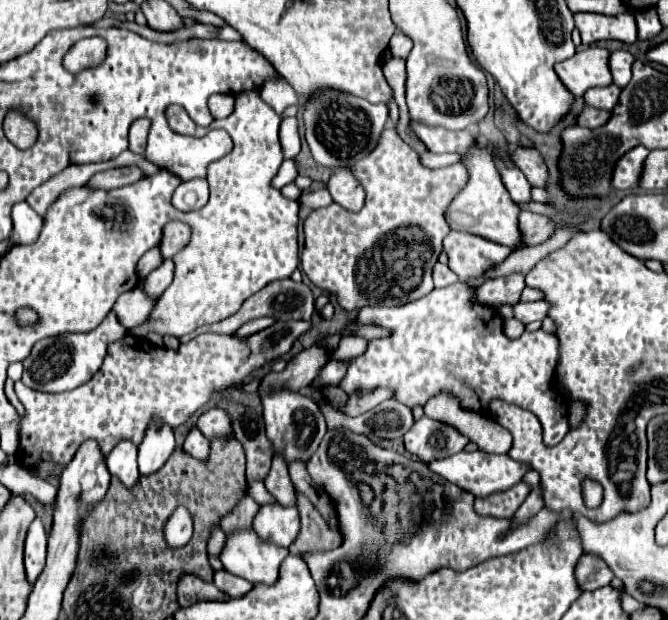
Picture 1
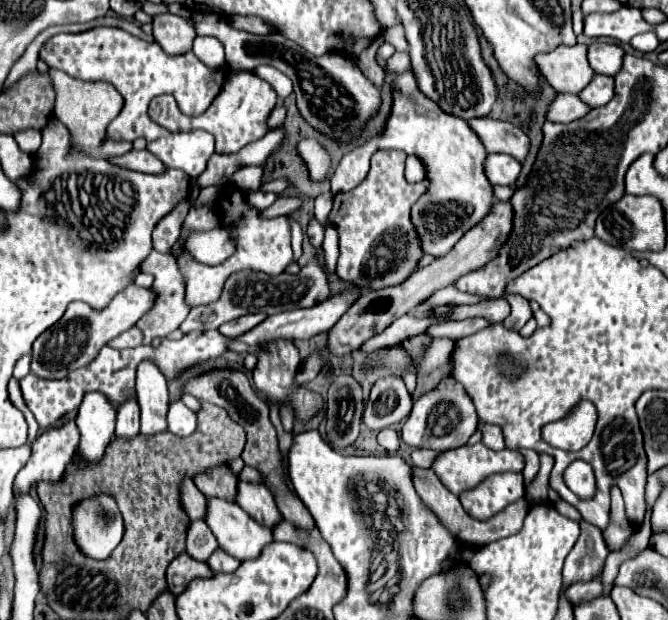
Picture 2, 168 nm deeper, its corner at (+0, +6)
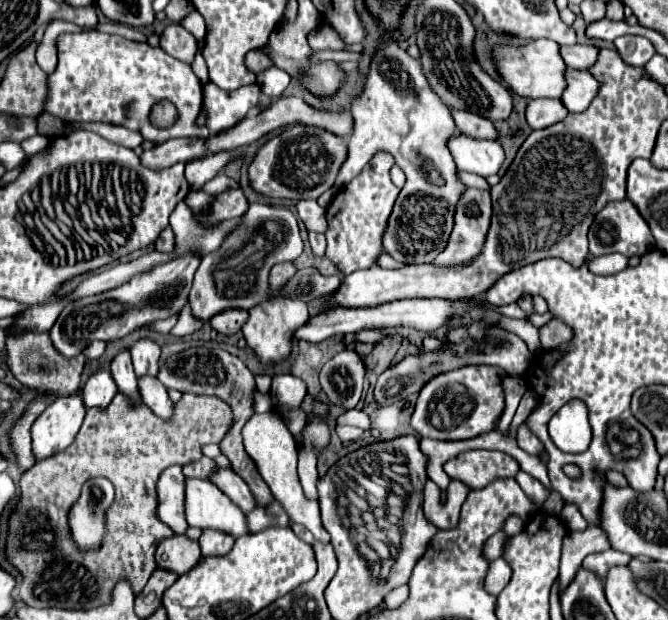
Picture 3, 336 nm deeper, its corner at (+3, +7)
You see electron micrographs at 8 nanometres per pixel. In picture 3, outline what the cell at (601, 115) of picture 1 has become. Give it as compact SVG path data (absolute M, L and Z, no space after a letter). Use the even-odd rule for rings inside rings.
M535 98L535 100L529 100L527 112L525 112L527 122L533 130L557 124L557 122L565 120L567 114L569 114L569 110L561 102L561 98Z

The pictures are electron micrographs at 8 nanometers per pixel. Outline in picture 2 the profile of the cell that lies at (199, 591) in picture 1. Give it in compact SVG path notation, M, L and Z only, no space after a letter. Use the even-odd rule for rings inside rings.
M184 551L184 555L178 555L168 565L168 571L166 571L168 591L172 591L174 595L180 595L192 579L210 577L210 575L212 575L212 569L208 567L208 563L194 559Z

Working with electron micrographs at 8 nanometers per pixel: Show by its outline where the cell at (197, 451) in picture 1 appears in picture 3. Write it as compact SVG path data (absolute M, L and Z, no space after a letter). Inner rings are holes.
M139 378L139 390L143 396L143 402L155 412L155 416L169 420L175 412L175 402L169 398L167 388L161 386L157 378Z

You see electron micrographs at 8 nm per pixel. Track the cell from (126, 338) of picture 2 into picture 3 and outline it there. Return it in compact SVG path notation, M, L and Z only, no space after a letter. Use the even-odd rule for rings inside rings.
M103 340L91 342L91 344L89 344L89 348L87 348L83 354L85 354L89 360L97 360L99 356L103 356L103 352L105 352L105 346L107 346L107 344L105 344Z

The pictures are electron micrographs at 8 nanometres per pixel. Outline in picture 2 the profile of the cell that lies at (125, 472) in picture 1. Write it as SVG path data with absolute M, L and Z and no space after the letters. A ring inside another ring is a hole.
M126 399L118 407L118 421L116 421L116 435L118 437L134 437L140 431L140 407L136 399Z

